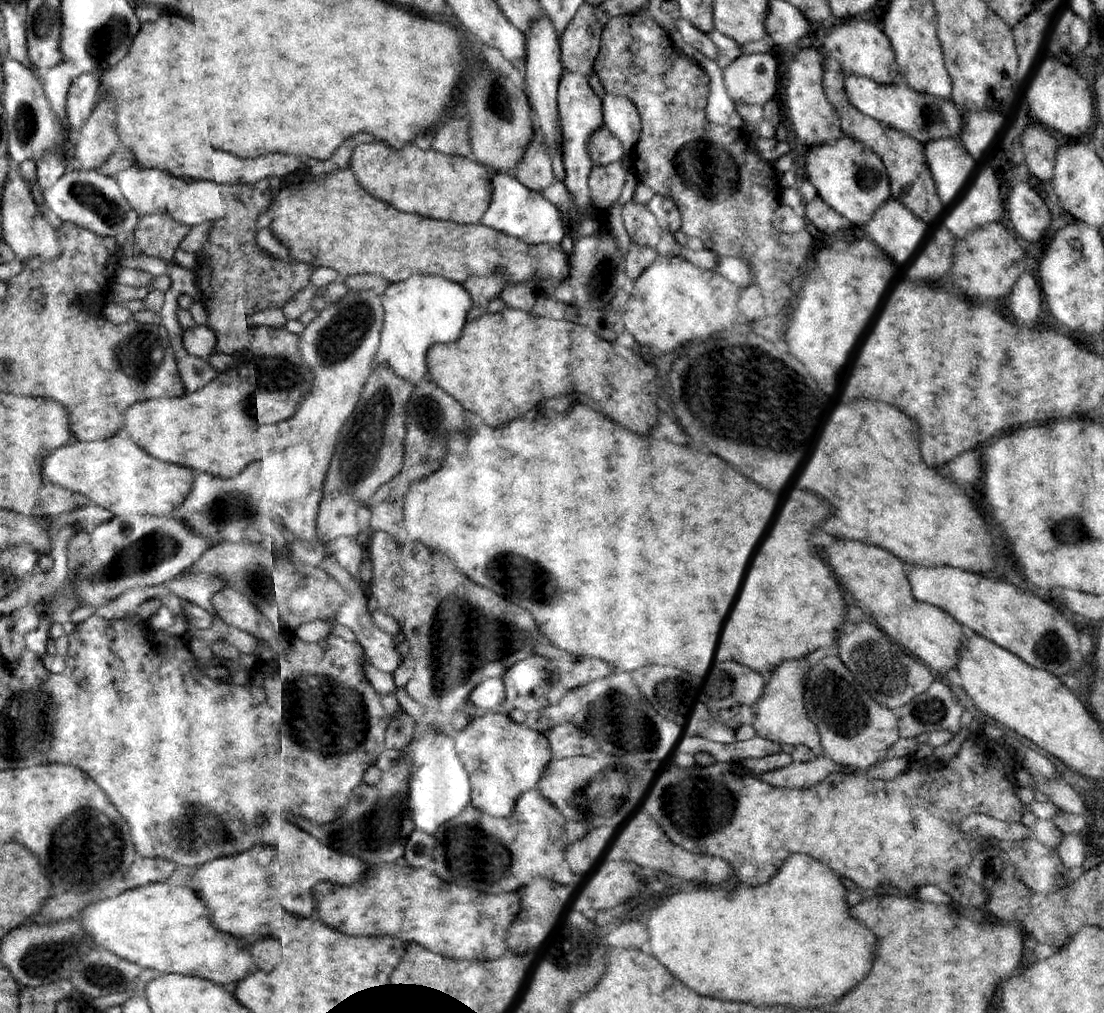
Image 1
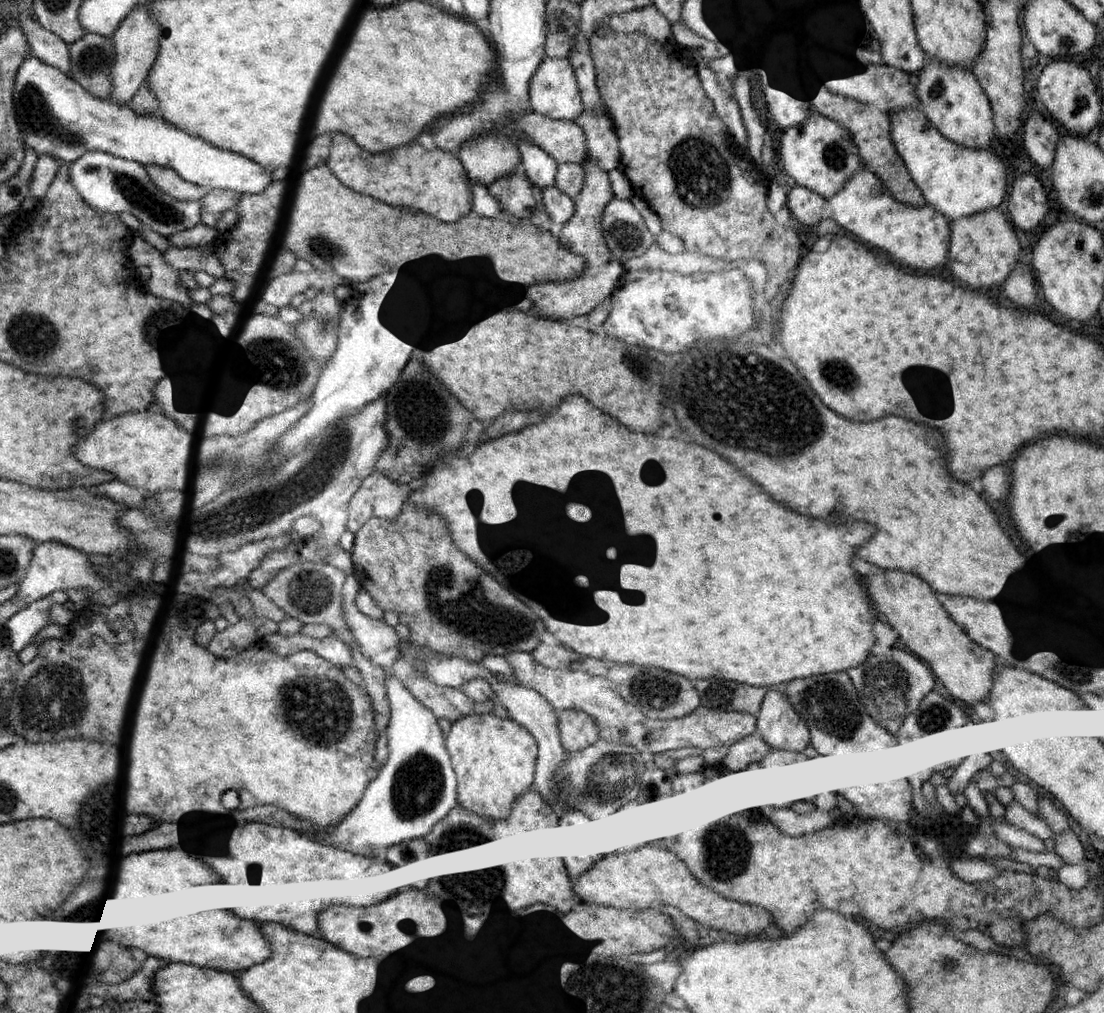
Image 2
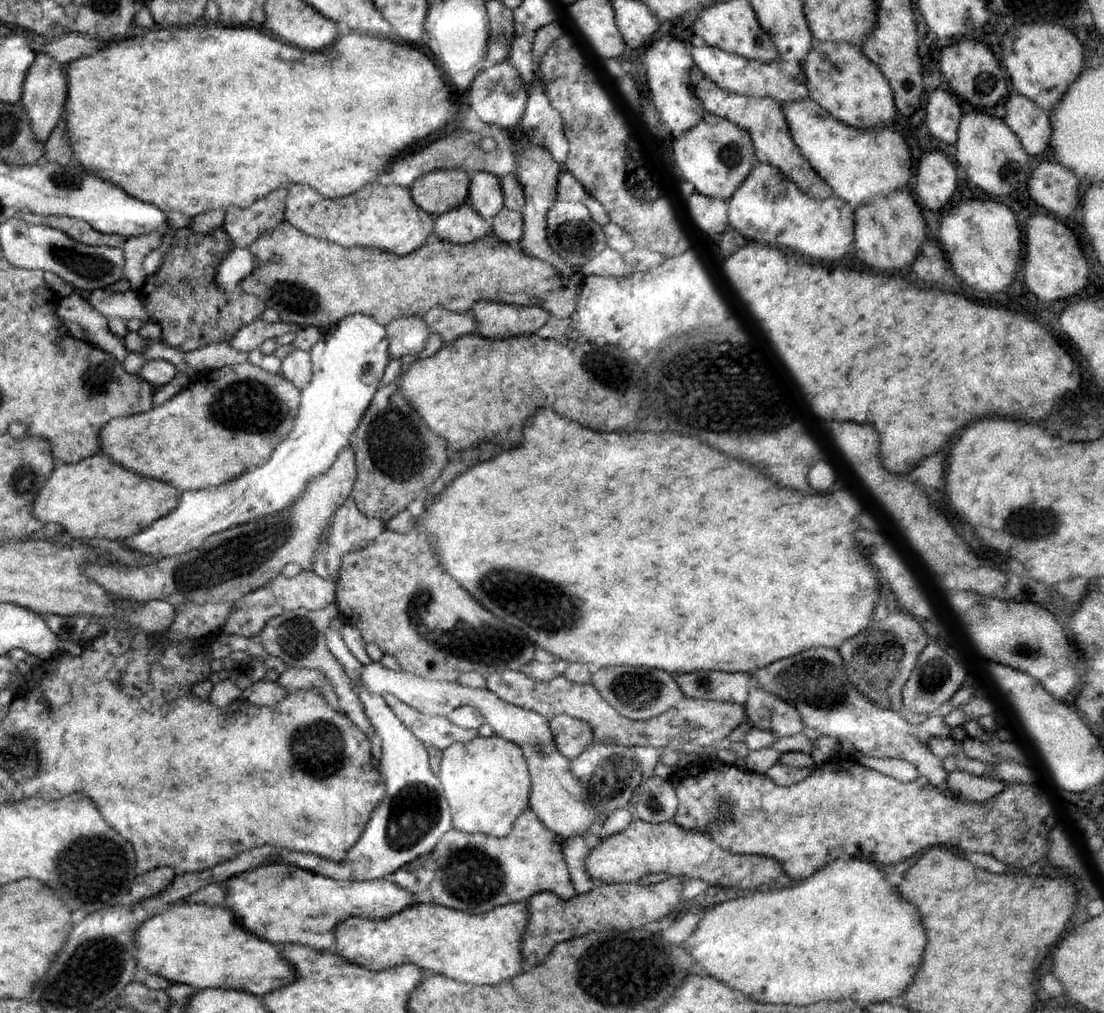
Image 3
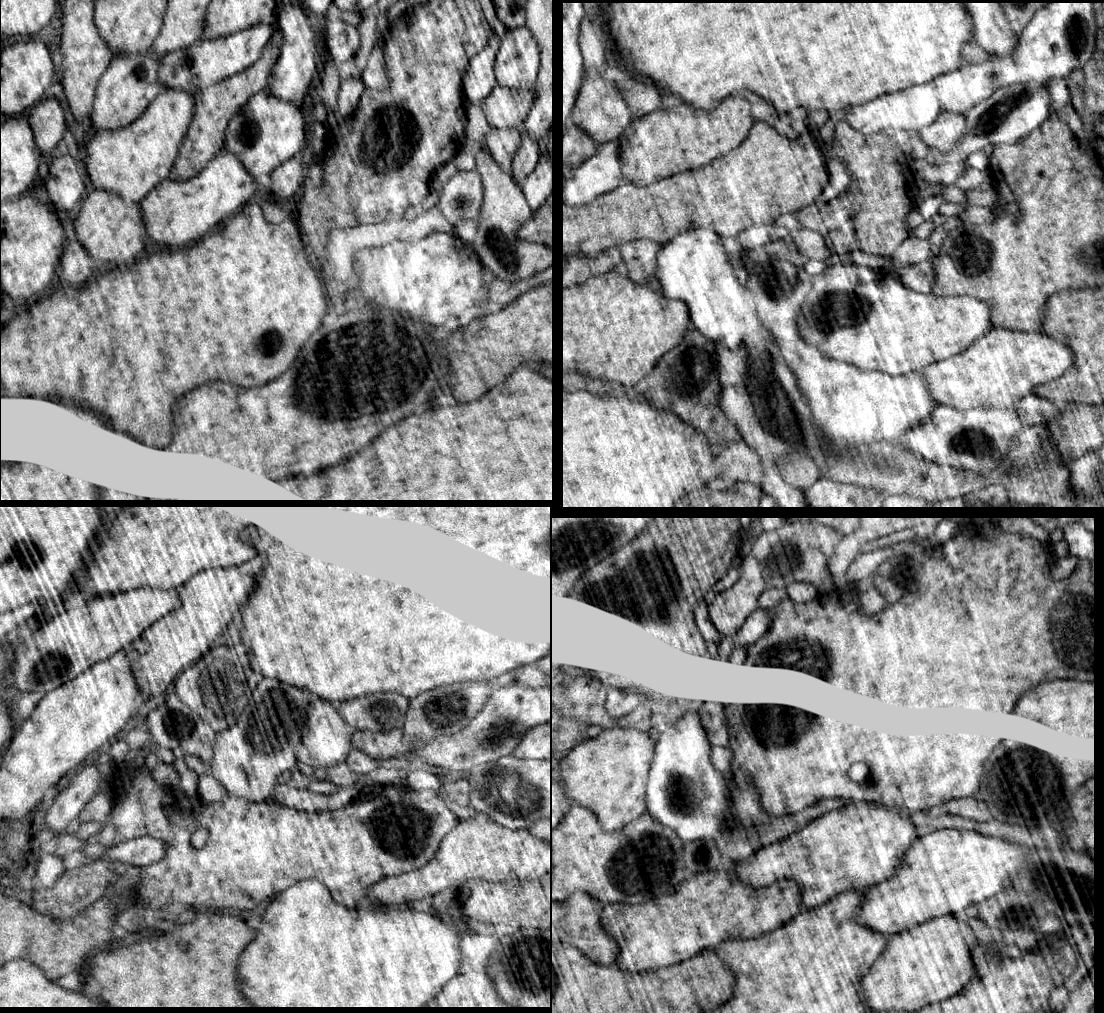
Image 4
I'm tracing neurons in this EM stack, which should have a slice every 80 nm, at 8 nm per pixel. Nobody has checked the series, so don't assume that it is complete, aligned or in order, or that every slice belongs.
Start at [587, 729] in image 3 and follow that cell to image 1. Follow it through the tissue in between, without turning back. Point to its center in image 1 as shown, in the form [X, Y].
[567, 740]

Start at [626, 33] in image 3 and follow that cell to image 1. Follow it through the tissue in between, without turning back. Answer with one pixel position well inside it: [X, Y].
[784, 23]

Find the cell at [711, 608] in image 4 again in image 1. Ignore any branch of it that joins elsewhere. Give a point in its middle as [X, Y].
[380, 650]

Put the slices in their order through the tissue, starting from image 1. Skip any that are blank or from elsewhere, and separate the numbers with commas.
1, 4, 2, 3

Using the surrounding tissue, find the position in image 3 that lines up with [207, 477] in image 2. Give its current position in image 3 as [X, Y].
[185, 528]

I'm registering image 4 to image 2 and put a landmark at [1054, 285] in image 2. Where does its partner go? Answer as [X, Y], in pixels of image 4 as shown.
[49, 255]

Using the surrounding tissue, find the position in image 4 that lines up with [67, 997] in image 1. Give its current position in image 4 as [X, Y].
[1063, 929]

